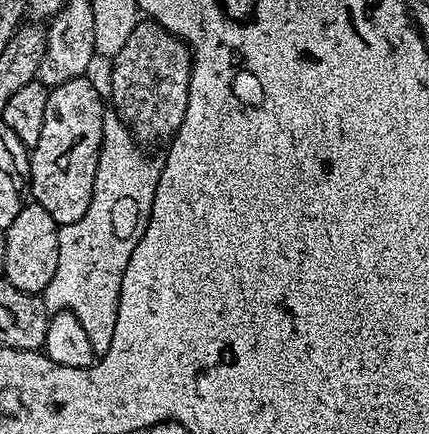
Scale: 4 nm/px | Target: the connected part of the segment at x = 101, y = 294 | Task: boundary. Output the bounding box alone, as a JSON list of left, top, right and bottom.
[44,111,163,358]

